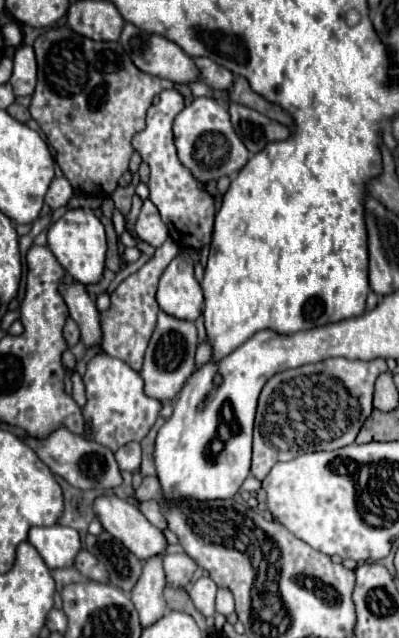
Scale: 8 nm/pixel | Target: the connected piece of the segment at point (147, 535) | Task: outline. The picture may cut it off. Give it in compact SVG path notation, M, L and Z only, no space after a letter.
M103 495L103 497L97 497L95 499L95 513L103 525L105 531L109 531L115 539L119 539L137 559L145 561L149 559L151 555L167 555L167 539L163 535L161 529L157 529L155 525L151 525L145 515L137 509L137 505L129 503L129 501L123 501L115 495Z

